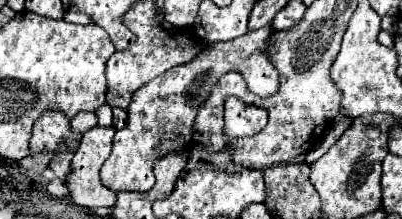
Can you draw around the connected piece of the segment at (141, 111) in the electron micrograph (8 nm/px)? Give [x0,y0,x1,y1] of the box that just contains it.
[101,25,279,193]

